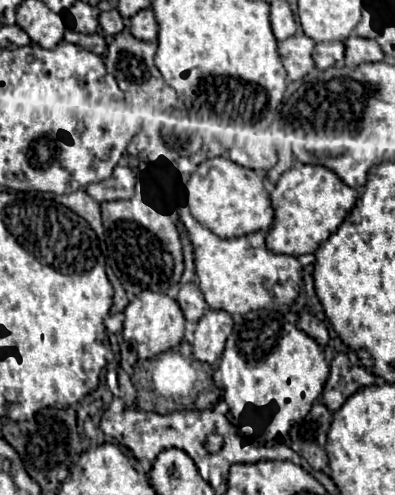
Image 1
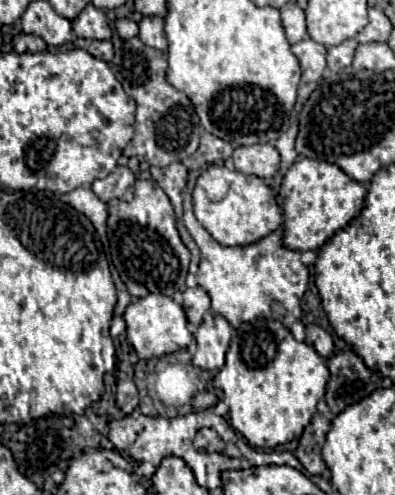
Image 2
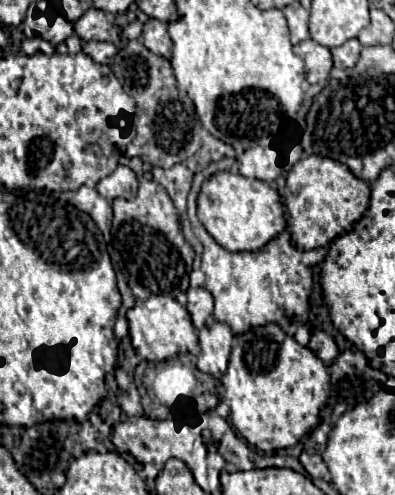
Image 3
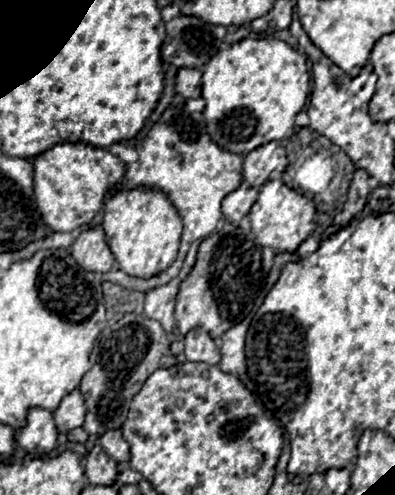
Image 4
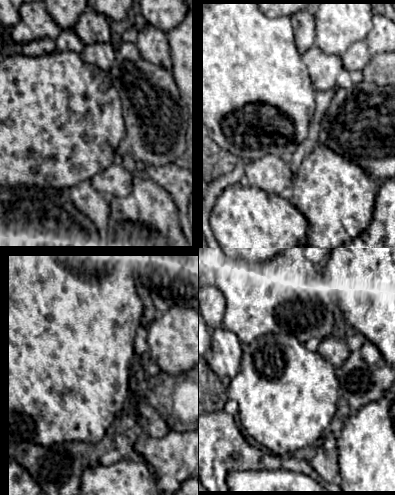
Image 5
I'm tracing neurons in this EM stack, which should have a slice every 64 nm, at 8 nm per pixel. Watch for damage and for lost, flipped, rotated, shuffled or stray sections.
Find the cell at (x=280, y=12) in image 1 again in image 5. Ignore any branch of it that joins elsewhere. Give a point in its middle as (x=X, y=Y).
(x=304, y=24)

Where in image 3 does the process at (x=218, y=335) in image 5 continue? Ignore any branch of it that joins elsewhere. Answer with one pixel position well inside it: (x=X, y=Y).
(x=216, y=342)

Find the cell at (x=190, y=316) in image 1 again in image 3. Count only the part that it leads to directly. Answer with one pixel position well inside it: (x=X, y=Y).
(x=200, y=304)

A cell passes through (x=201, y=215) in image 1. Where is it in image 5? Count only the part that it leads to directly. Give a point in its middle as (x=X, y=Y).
(x=257, y=230)

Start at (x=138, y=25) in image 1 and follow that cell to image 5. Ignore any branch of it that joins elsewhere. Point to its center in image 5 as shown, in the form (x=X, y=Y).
(x=153, y=42)

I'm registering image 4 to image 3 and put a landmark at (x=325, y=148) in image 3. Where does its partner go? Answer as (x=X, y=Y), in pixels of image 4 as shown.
(x=38, y=219)

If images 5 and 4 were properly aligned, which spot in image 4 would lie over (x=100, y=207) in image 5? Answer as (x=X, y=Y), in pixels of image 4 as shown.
(x=228, y=338)

